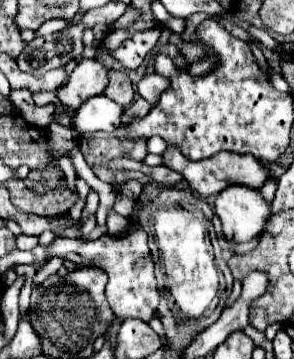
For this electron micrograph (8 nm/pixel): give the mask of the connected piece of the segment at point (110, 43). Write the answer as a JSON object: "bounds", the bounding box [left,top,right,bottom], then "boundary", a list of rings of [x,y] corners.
{"bounds":[105,30,129,52],"boundary":[[[115,30],[113,34],[109,34],[109,38],[105,38],[105,48],[111,52],[117,50],[125,42],[125,38],[129,38],[129,36],[125,36],[125,32],[127,30]]]}

